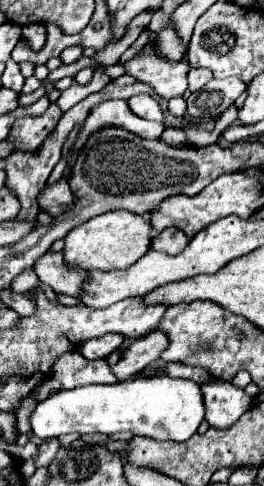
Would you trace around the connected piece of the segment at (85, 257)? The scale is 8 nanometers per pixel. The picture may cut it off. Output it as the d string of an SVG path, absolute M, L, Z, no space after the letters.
M113 209L105 211L87 223L79 225L77 229L69 231L65 237L65 263L67 265L79 265L85 271L101 269L101 271L113 271L113 269L125 269L133 263L137 263L151 245L151 223L145 215L129 213L125 209Z

